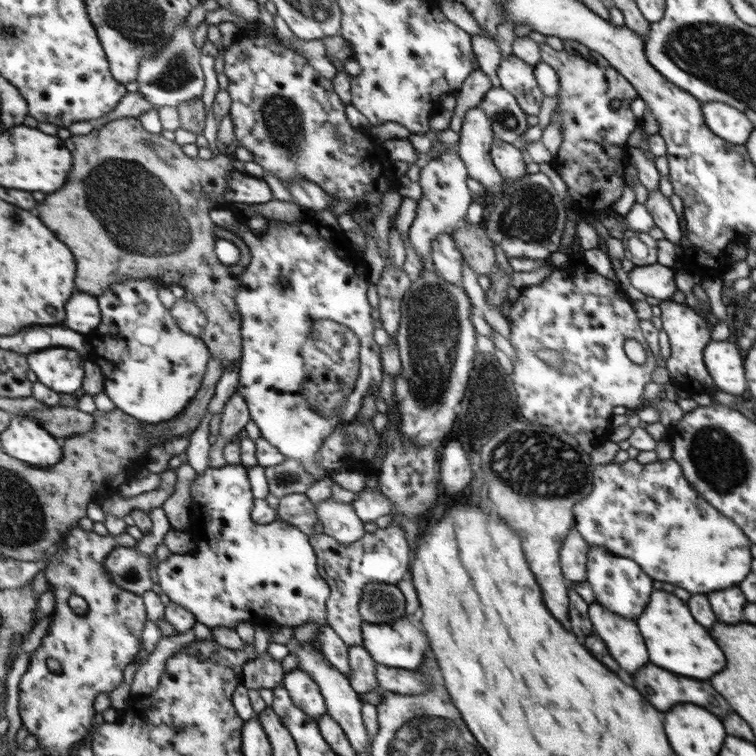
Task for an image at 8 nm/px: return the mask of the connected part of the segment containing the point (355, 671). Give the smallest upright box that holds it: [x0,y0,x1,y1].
[348,645,378,696]

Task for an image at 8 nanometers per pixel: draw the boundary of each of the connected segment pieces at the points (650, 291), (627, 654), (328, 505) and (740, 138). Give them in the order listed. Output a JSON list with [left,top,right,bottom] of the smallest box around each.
[[627,262,676,301],[588,604,647,674],[313,496,368,544],[700,102,755,145]]

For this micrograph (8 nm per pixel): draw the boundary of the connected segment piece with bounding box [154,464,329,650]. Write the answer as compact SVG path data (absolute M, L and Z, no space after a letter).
M229 466L219 468L207 467L201 475L196 475L190 482L190 530L198 530L203 536L203 542L208 544L215 558L209 560L183 560L183 558L165 558L158 562L154 572L155 582L161 587L170 602L181 606L191 613L196 622L207 626L235 628L243 621L257 620L264 616L279 627L298 627L313 623L317 629L316 637L309 641L312 647L320 650L319 632L326 626L325 602L329 588L317 573L315 553L309 544L308 536L294 526L286 526L281 522L274 524L259 524L251 517L251 504L254 503L247 482L245 468Z

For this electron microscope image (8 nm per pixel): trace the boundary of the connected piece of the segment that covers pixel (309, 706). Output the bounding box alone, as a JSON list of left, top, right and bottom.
[282,668,326,720]

